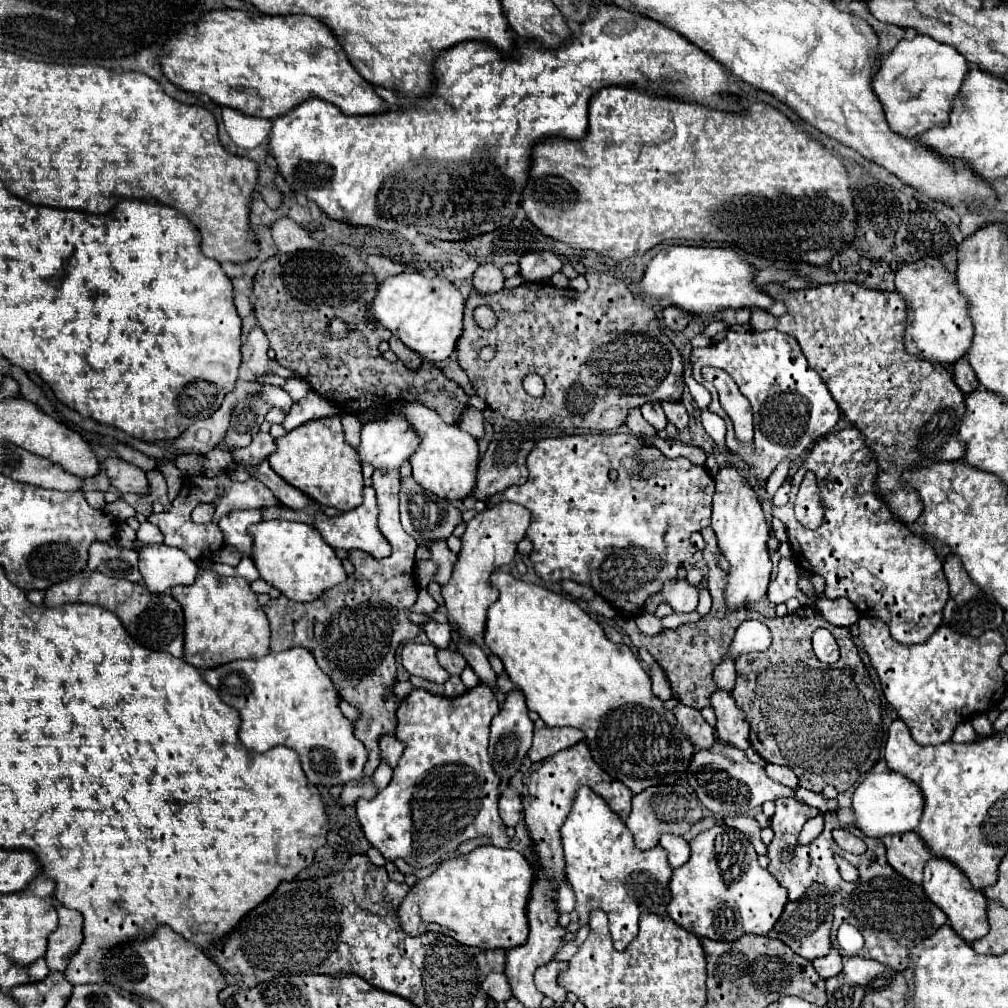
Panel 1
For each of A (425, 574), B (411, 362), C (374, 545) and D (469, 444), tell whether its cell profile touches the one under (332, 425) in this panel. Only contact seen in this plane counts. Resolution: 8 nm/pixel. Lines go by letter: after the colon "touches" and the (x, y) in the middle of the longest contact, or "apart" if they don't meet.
A: apart
B: apart
C: touches (359, 504)
D: apart

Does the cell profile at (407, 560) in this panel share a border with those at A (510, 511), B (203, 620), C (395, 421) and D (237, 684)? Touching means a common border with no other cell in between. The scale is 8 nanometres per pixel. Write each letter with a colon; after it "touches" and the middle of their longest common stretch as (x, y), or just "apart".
A: apart
B: touches (269, 626)
C: touches (386, 472)
D: touches (314, 660)

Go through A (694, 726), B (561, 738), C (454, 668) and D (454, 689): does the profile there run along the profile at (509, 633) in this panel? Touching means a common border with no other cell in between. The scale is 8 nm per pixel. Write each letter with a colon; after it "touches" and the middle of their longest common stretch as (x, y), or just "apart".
A: touches (682, 732)
B: touches (569, 726)
C: apart
D: apart

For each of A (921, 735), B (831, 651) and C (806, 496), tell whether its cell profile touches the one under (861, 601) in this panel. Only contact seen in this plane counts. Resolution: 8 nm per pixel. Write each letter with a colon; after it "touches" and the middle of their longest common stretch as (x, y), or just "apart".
A: touches (893, 638)
B: apart
C: touches (821, 503)

